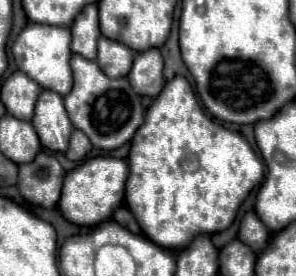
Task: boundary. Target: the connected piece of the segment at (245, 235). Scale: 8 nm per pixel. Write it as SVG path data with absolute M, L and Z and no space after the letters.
M248 211L242 217L238 239L242 243L248 243L248 247L252 247L254 251L262 251L266 247L268 229L264 227L264 223L260 223L260 219L256 219L256 213L254 211Z

